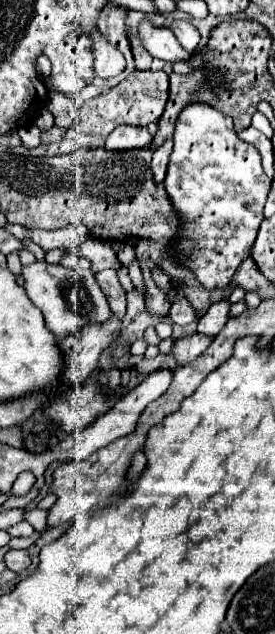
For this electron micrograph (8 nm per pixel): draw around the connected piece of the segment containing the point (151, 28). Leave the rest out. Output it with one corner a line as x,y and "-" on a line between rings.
142,19
138,25
138,35
142,47
158,59
164,61
186,61
190,53
178,43
176,35
168,27
156,27
150,19

